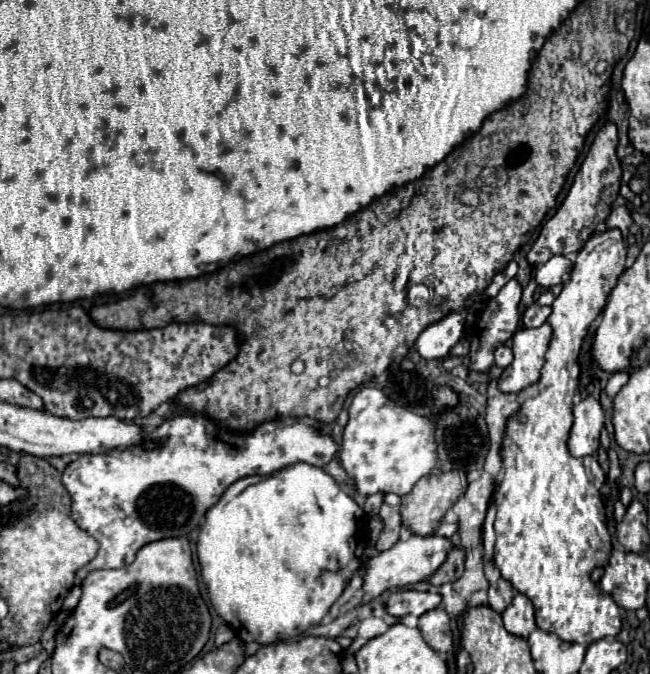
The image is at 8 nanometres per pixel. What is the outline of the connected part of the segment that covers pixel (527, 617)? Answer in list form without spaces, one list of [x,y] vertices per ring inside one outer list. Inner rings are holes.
[[[517,593],[513,597],[513,603],[503,611],[503,623],[509,633],[527,639],[527,635],[531,635],[531,631],[537,627],[531,601],[525,595]]]

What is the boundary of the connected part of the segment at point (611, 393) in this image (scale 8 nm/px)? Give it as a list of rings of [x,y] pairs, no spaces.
[[[611,375],[611,379],[607,381],[607,387],[605,387],[605,393],[607,397],[615,397],[617,391],[627,383],[627,375]]]

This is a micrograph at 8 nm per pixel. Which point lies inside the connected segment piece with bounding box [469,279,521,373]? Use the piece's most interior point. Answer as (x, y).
(499, 321)

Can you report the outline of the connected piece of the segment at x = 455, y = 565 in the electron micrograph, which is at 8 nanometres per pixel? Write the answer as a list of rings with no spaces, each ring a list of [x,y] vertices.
[[[453,545],[451,551],[447,553],[447,559],[443,561],[443,567],[439,567],[439,571],[435,571],[435,575],[431,575],[427,581],[431,585],[443,585],[459,579],[463,575],[463,561],[465,561],[465,551],[459,545]]]

